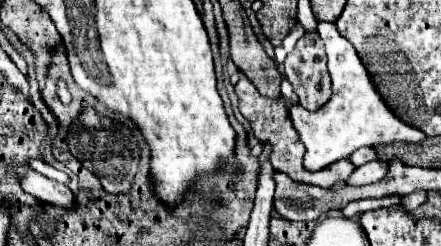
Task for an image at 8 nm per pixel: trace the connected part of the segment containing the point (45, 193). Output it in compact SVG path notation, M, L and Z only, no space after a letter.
M18 168L16 172L18 172L18 178L20 178L24 192L32 194L40 202L54 204L54 206L60 206L60 208L66 208L66 210L76 208L76 198L74 198L74 194L68 186L58 184L54 180L48 180L46 176L38 174L36 170Z

